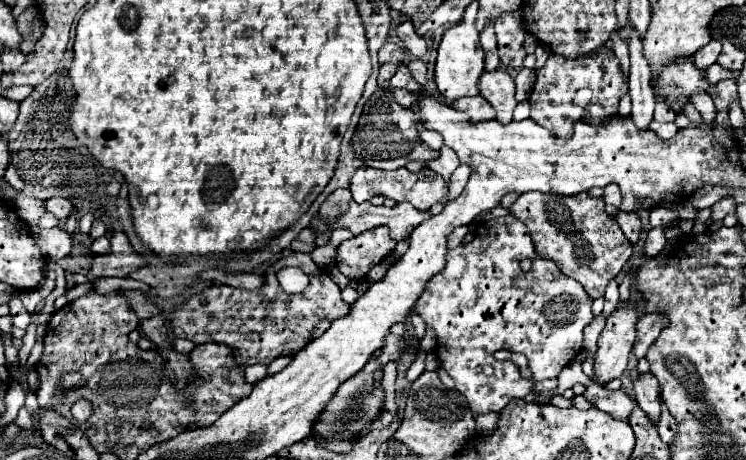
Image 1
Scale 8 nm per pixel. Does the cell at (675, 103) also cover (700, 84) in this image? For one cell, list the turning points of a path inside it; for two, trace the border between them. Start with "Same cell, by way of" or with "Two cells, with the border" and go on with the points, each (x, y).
Same cell, by way of (675, 100)

